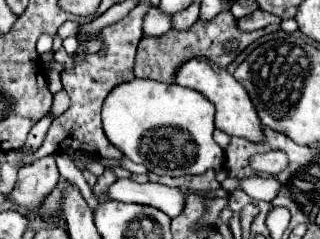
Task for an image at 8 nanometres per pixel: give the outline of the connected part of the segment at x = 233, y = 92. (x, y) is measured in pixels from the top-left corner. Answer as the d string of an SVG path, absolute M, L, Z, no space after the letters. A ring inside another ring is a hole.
M190 58L186 60L174 74L176 84L192 88L200 94L204 94L216 108L216 128L224 130L230 136L244 136L246 140L252 142L260 142L260 120L256 116L254 104L250 102L250 96L246 94L246 90L236 82L236 78L228 72L228 70L220 70L216 64L204 60L204 58Z

